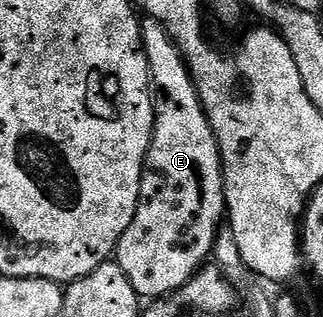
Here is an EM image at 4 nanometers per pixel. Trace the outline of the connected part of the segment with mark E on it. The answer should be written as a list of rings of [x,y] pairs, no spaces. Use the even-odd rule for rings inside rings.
[[[156,19],[143,20],[142,34],[156,108],[156,128],[144,162],[140,200],[136,206],[134,221],[130,221],[130,229],[122,233],[116,246],[114,261],[122,269],[122,273],[126,273],[130,285],[134,285],[141,300],[159,301],[180,291],[182,285],[186,285],[190,277],[197,275],[213,254],[216,232],[226,219],[224,163],[220,159],[220,143],[214,137],[214,129],[198,97],[198,89],[188,72],[188,62],[180,48]]]

